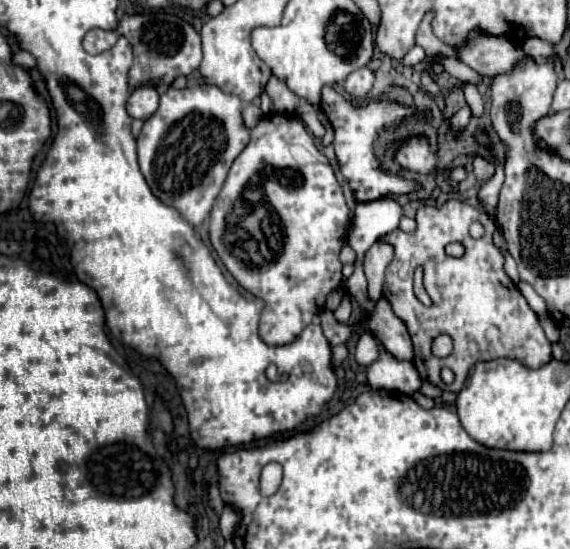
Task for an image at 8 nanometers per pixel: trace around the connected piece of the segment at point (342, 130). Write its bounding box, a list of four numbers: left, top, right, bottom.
[321,87,419,201]

